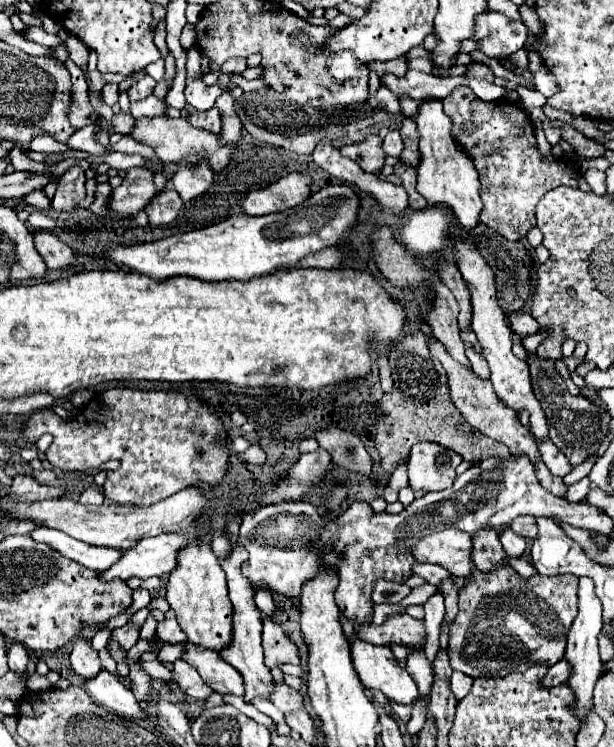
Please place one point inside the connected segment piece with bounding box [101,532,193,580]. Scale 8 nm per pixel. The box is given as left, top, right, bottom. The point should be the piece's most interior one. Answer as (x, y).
(154, 556)

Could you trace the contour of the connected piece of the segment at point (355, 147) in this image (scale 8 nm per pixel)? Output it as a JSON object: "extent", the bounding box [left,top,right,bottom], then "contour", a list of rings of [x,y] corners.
{"extent":[341,134,385,174],"contour":[[[369,134],[369,136],[365,136],[365,140],[361,140],[357,144],[341,146],[341,154],[355,160],[369,174],[379,174],[383,168],[383,160],[385,160],[379,134]]]}

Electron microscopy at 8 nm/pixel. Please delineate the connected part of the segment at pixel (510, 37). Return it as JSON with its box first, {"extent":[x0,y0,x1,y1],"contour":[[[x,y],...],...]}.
{"extent":[473,12,527,60],"contour":[[[485,12],[475,18],[473,42],[489,58],[503,60],[523,48],[525,40],[527,26],[523,22],[513,22],[497,12]]]}

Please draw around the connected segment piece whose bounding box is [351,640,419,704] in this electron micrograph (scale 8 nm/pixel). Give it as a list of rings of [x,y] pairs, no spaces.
[[[353,640],[351,642],[351,660],[353,660],[353,666],[355,666],[361,682],[373,690],[383,692],[387,696],[387,700],[393,700],[397,704],[413,704],[419,698],[417,684],[409,676],[407,668],[403,668],[397,662],[397,658],[393,656],[389,646],[375,646],[365,640]]]

